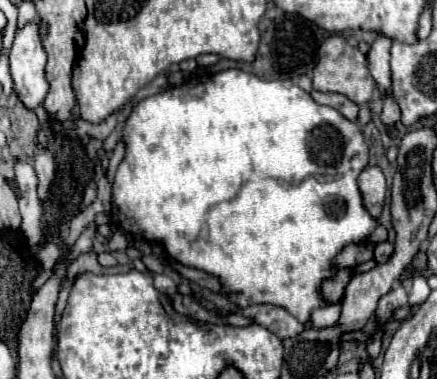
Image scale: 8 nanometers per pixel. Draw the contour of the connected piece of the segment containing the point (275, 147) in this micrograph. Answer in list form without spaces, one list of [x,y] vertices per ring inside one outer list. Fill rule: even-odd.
[[[222,70],[222,72],[212,74],[212,76],[202,76],[202,78],[188,80],[188,82],[180,86],[168,87],[162,90],[162,92],[150,96],[150,98],[140,100],[140,102],[134,106],[134,110],[132,110],[132,114],[130,114],[130,118],[126,120],[126,126],[124,126],[124,142],[126,142],[128,152],[126,152],[126,158],[122,160],[122,164],[118,166],[116,176],[114,176],[114,184],[112,184],[112,220],[114,220],[114,224],[116,224],[118,228],[122,228],[124,232],[128,232],[128,234],[134,236],[134,238],[160,242],[160,244],[168,250],[168,254],[172,254],[174,260],[178,260],[180,264],[188,264],[188,266],[200,268],[200,270],[204,270],[204,272],[214,274],[216,278],[220,278],[220,282],[222,282],[222,294],[224,294],[230,302],[234,302],[236,306],[240,306],[240,308],[246,308],[246,306],[252,306],[252,304],[272,304],[272,306],[280,306],[280,308],[286,308],[294,318],[298,318],[298,320],[306,326],[306,324],[310,322],[310,314],[312,314],[316,308],[328,304],[328,302],[322,298],[320,286],[322,286],[322,282],[324,282],[326,278],[332,278],[332,276],[338,272],[336,266],[334,266],[336,254],[338,254],[344,246],[348,246],[348,244],[364,244],[364,242],[368,242],[368,236],[372,234],[372,230],[374,230],[380,222],[378,222],[378,218],[372,218],[372,216],[368,214],[368,210],[364,208],[362,194],[360,194],[358,184],[356,184],[358,174],[368,166],[368,144],[366,144],[364,136],[362,136],[362,130],[358,128],[356,122],[346,120],[338,110],[334,110],[334,108],[330,108],[330,106],[320,106],[320,104],[316,104],[316,102],[312,100],[312,96],[310,96],[308,92],[304,92],[304,90],[298,86],[297,81],[301,77],[302,76],[294,75],[292,78],[262,80],[262,78],[258,78],[258,76],[254,76],[254,74],[248,74],[248,72],[242,72],[242,70]]]

